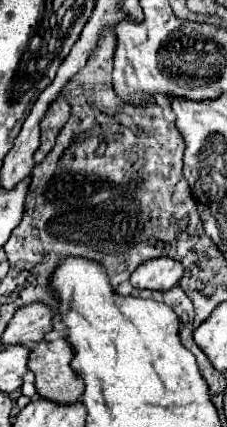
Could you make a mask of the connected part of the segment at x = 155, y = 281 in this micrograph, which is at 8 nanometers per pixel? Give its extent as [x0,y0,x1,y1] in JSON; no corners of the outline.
[132,257,184,291]

